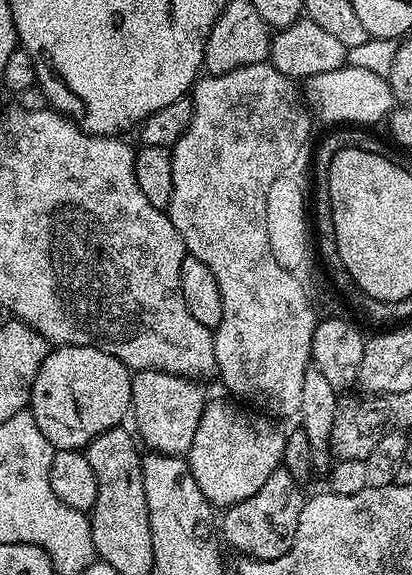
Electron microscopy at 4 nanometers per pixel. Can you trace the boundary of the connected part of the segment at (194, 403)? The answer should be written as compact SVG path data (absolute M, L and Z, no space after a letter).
M159 370L134 371L132 378L131 421L140 443L149 452L184 457L191 450L195 430L199 427L207 403L207 396L201 393L202 385L187 376L176 376Z

